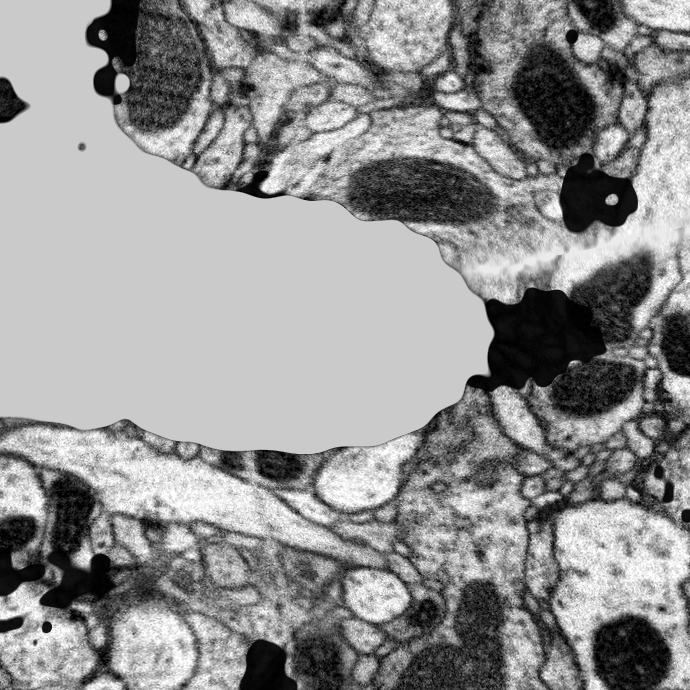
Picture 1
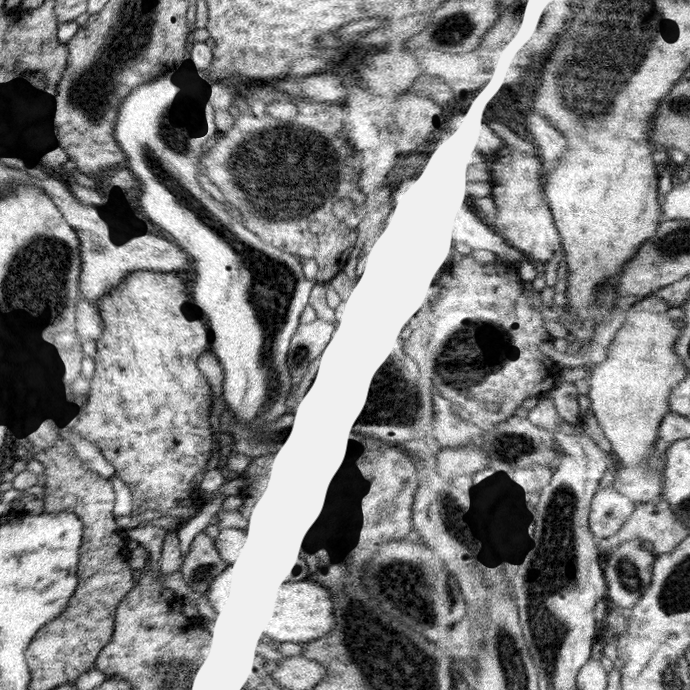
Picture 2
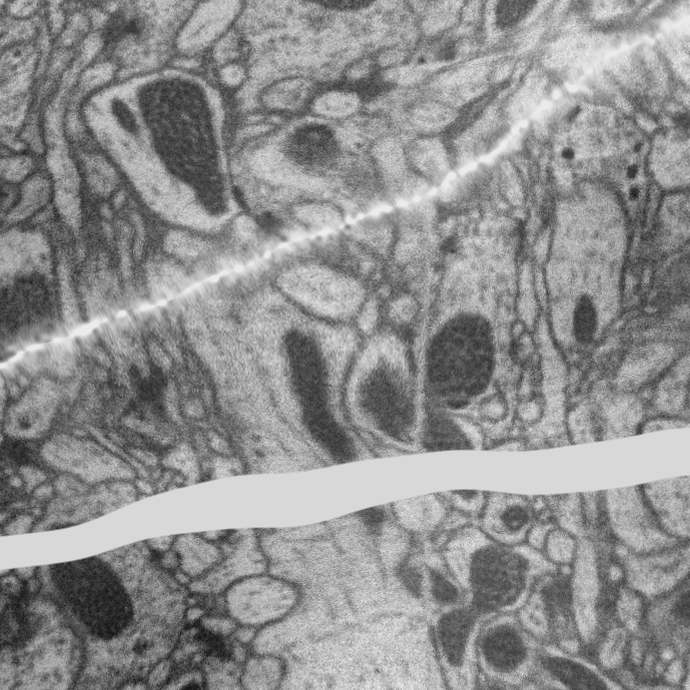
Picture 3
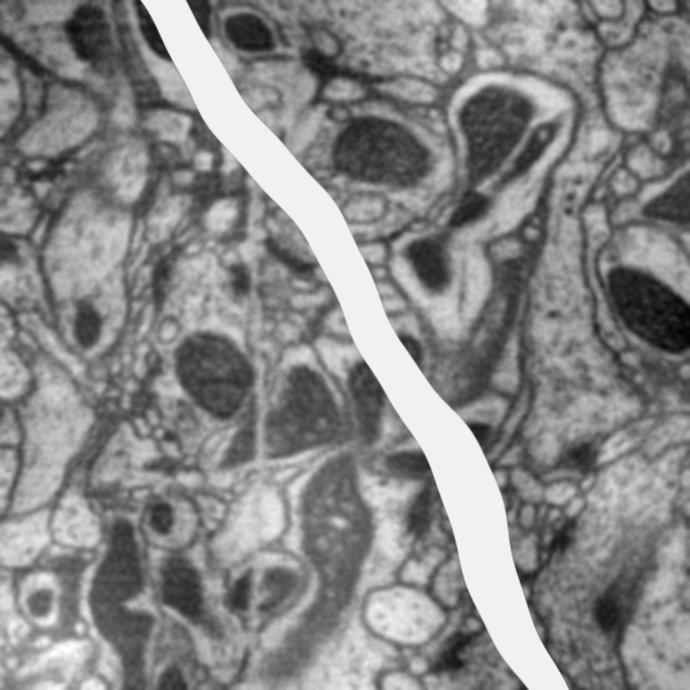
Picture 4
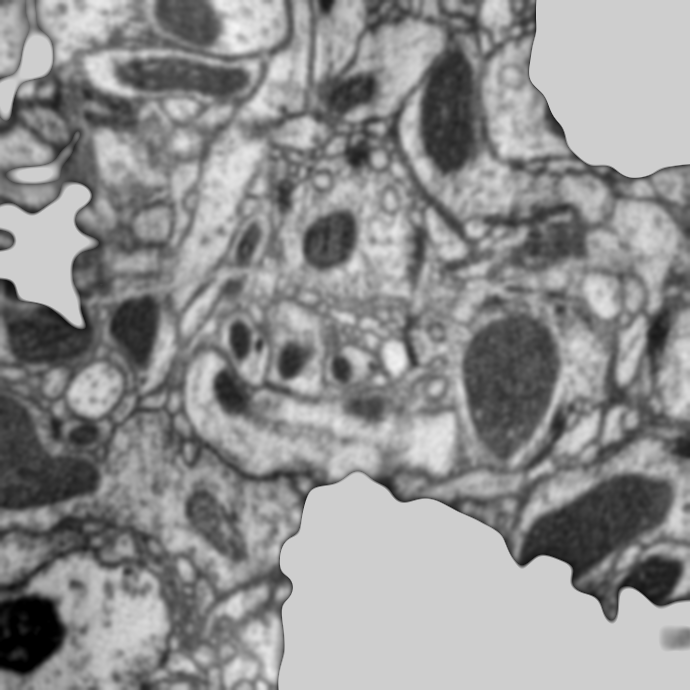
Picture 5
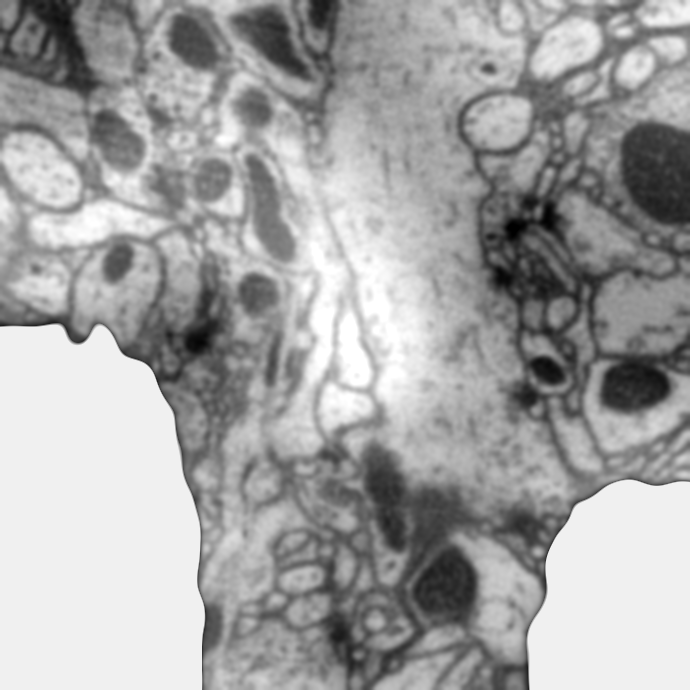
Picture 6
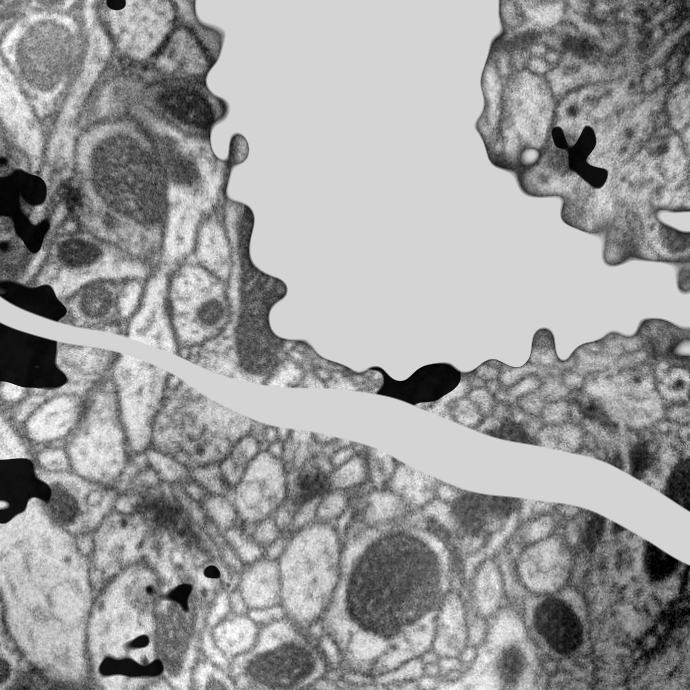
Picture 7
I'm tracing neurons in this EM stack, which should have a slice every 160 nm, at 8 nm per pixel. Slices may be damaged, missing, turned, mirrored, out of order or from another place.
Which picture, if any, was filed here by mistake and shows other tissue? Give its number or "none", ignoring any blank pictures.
7

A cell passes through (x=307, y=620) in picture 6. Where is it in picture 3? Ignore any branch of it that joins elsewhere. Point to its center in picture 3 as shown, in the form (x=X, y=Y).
(x=288, y=96)

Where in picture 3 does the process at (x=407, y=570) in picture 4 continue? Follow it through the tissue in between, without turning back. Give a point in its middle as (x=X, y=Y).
(x=243, y=562)

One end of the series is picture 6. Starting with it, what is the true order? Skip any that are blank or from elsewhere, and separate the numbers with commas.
6, 3, 4, 2, 5, 1

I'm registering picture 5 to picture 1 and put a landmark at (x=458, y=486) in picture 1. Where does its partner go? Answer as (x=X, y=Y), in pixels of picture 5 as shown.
(x=191, y=484)

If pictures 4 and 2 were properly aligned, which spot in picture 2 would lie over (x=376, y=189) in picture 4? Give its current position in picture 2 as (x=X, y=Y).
(x=305, y=205)

